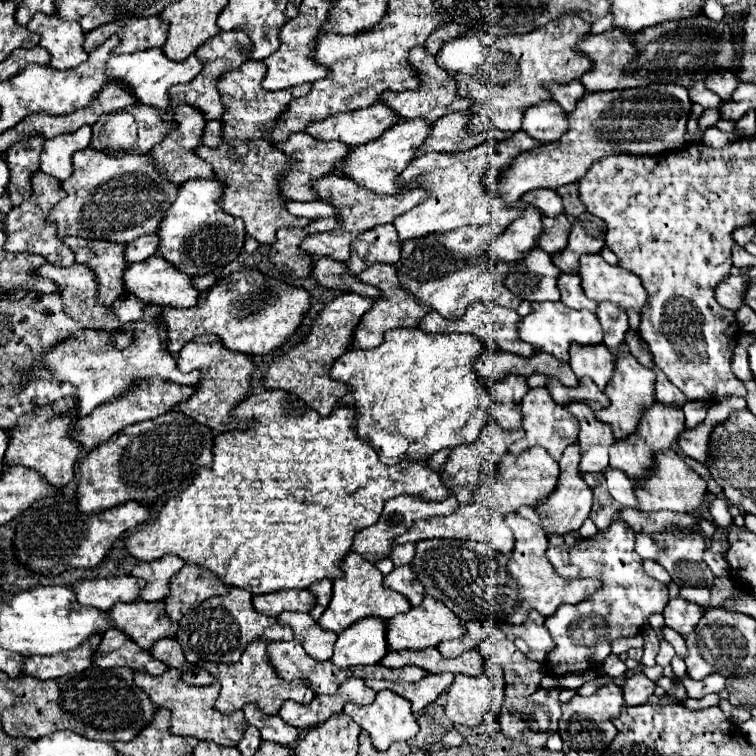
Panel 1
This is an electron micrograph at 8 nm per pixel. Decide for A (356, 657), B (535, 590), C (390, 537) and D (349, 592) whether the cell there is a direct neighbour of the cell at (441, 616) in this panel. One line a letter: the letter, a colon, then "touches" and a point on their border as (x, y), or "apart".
A: touches (385, 635)
B: touches (446, 606)
C: apart
D: touches (399, 614)

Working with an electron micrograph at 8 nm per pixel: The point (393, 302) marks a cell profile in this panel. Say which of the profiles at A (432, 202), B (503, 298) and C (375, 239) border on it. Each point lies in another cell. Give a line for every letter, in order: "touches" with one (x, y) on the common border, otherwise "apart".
A: apart
B: touches (409, 290)
C: touches (374, 263)

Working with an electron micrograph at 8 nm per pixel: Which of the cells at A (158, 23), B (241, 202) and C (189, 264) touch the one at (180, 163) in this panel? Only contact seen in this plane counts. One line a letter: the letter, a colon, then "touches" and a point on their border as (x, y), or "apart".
A: apart
B: touches (205, 160)
C: touches (195, 178)

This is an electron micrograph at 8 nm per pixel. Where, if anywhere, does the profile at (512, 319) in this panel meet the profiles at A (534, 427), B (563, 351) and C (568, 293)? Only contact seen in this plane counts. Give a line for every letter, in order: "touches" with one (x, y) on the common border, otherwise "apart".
A: apart
B: touches (524, 339)
C: apart

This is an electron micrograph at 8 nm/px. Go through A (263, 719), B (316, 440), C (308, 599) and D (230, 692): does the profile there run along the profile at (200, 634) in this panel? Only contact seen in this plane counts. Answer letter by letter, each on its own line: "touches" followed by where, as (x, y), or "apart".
A: apart
B: touches (244, 588)
C: touches (259, 611)
D: touches (247, 646)

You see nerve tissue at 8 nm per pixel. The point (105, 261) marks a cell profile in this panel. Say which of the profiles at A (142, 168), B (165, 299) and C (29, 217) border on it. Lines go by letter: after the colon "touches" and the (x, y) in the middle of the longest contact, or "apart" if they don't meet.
A: touches (95, 238)
B: touches (123, 278)
C: touches (70, 248)

